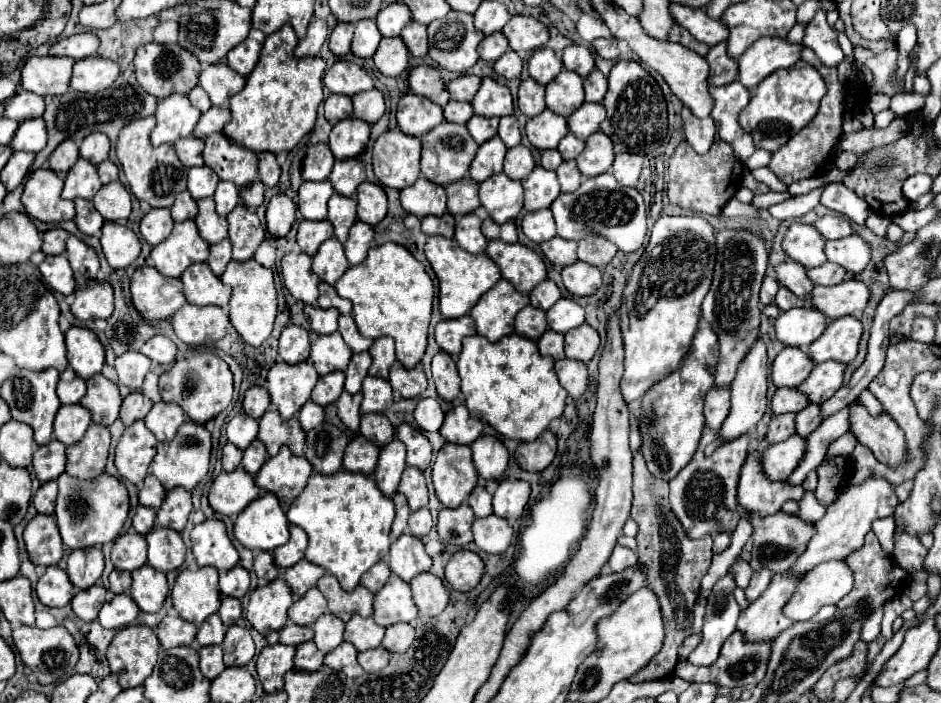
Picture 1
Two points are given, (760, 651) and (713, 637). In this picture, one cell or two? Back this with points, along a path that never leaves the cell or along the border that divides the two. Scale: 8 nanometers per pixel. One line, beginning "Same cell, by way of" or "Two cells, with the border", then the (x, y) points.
Two cells, with the border (686, 661), (699, 667), (713, 664), (718, 660), (724, 642), (737, 629)

